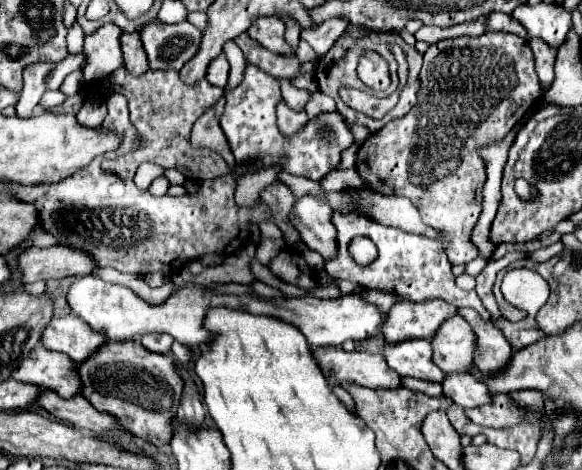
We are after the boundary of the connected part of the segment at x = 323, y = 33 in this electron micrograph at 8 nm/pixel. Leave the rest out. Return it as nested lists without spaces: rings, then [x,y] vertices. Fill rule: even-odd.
[[[331,18],[318,26],[314,26],[314,28],[302,28],[300,38],[306,40],[314,48],[316,56],[320,56],[326,50],[330,50],[330,46],[346,30],[346,26],[348,26],[346,20]]]

